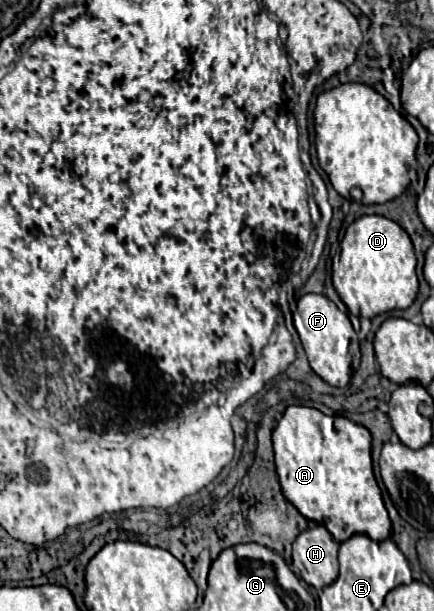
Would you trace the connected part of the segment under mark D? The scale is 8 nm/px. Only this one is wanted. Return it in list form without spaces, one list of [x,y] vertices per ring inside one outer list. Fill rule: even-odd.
[[[360,216],[356,218],[348,228],[340,241],[337,254],[332,258],[332,282],[340,296],[340,300],[346,304],[348,312],[360,318],[374,318],[382,312],[390,312],[396,308],[408,308],[416,294],[418,294],[418,278],[416,278],[416,256],[412,242],[408,234],[392,220],[384,216]]]

